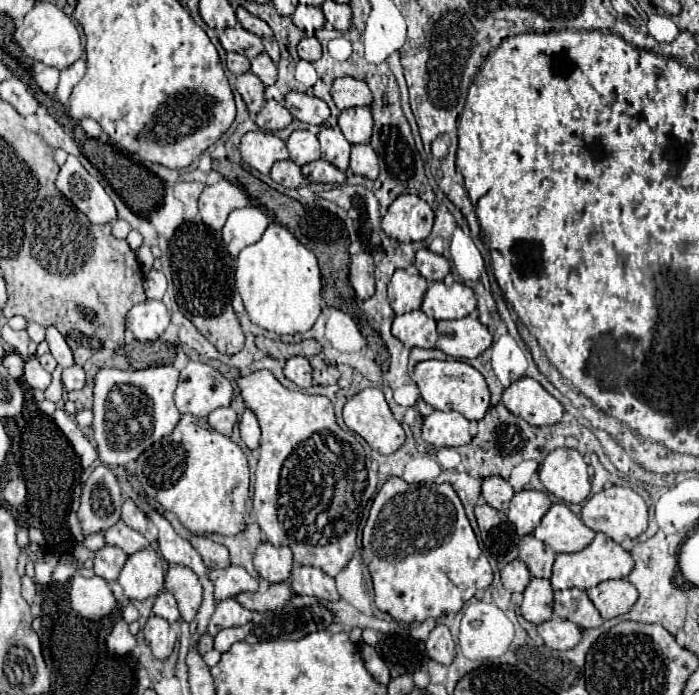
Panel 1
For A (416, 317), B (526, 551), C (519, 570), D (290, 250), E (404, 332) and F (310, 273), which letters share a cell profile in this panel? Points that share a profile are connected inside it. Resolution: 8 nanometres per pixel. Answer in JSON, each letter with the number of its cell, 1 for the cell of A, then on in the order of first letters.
{"A":1,"B":2,"C":3,"D":4,"E":1,"F":4}

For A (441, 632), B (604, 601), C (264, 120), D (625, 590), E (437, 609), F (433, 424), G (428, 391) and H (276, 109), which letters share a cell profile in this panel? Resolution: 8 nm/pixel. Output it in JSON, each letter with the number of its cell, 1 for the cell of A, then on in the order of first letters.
{"A":1,"B":2,"C":3,"D":2,"E":4,"F":5,"G":6,"H":3}

